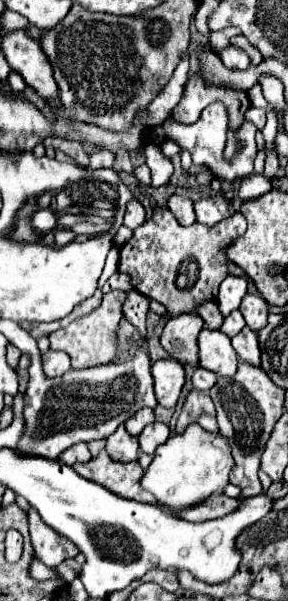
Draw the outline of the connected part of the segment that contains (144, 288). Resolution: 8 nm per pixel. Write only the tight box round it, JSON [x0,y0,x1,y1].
[118,206,246,316]

